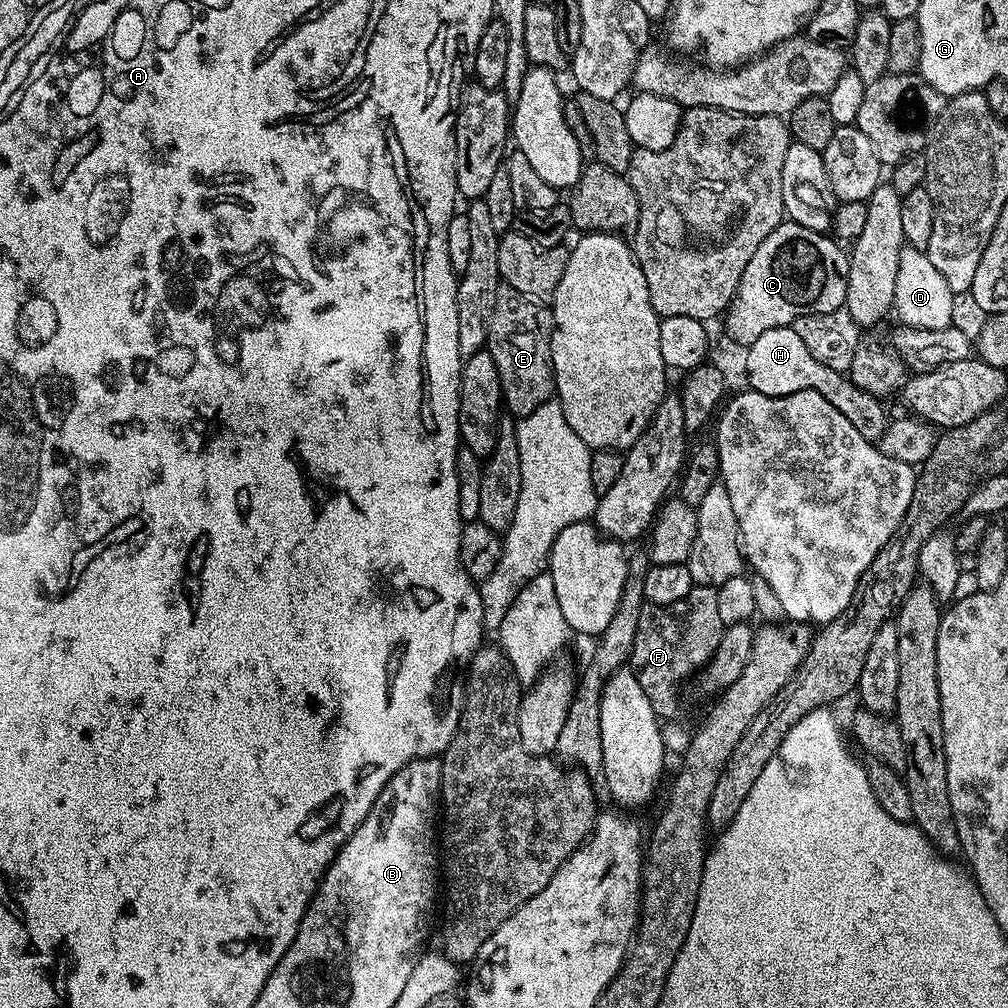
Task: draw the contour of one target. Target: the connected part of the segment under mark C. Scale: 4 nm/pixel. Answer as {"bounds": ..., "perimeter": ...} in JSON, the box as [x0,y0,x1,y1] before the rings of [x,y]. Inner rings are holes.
{"bounds":[724,219,848,346],"perimeter":[[[785,219],[783,224],[766,234],[762,246],[754,250],[754,258],[746,262],[746,270],[742,270],[738,290],[726,309],[728,318],[724,326],[728,330],[729,338],[737,340],[741,346],[747,346],[761,337],[766,330],[791,326],[803,315],[830,314],[844,306],[848,285],[848,252],[839,247],[841,245],[831,235],[798,226],[789,219]]]}

